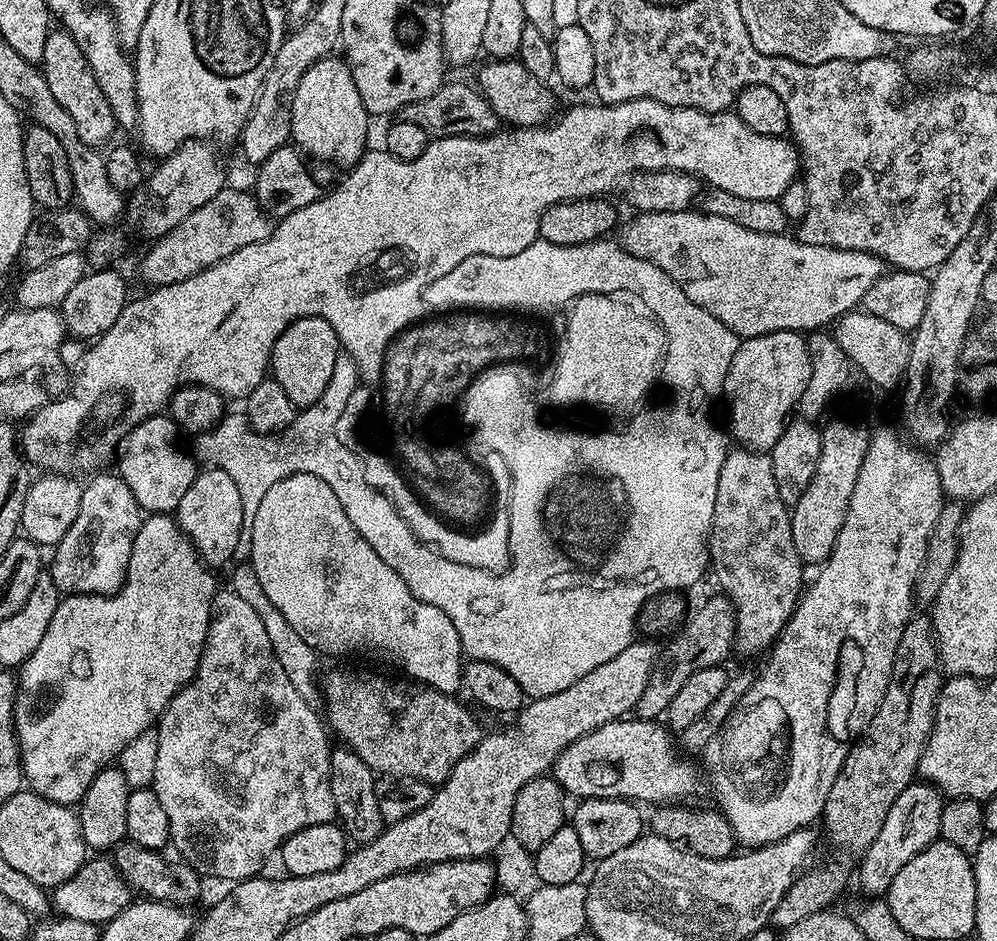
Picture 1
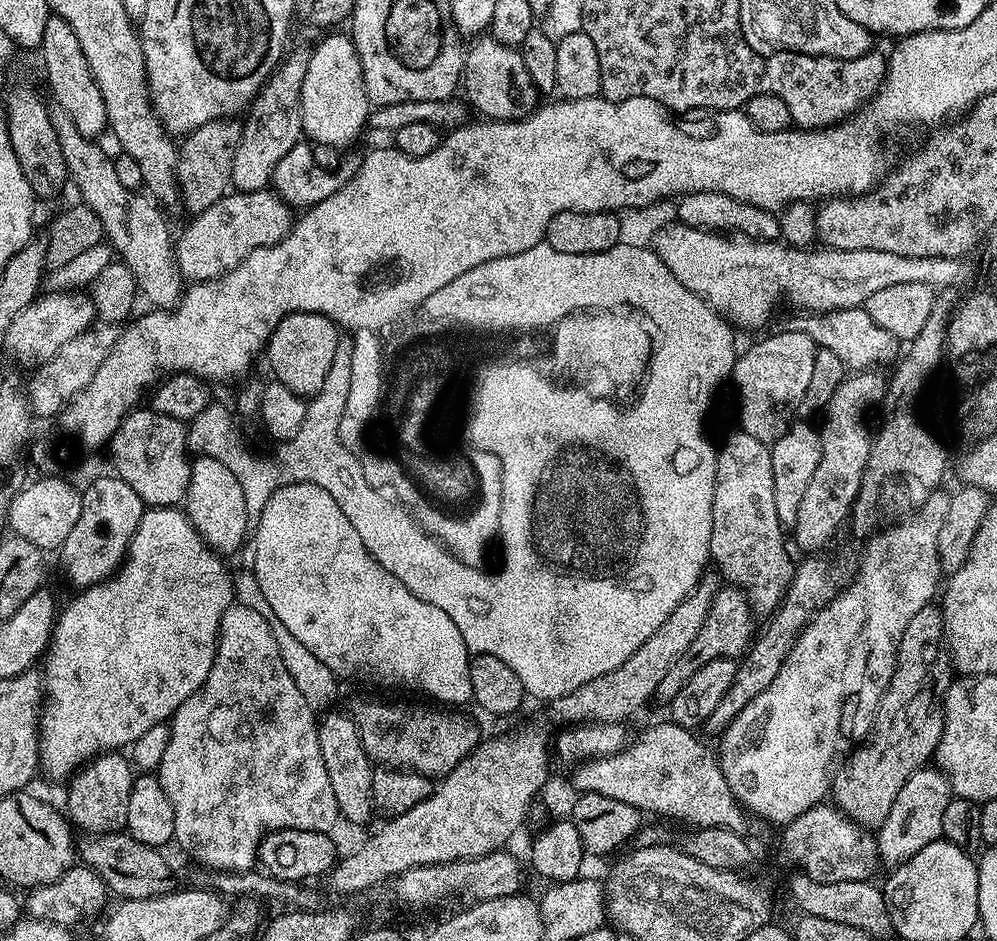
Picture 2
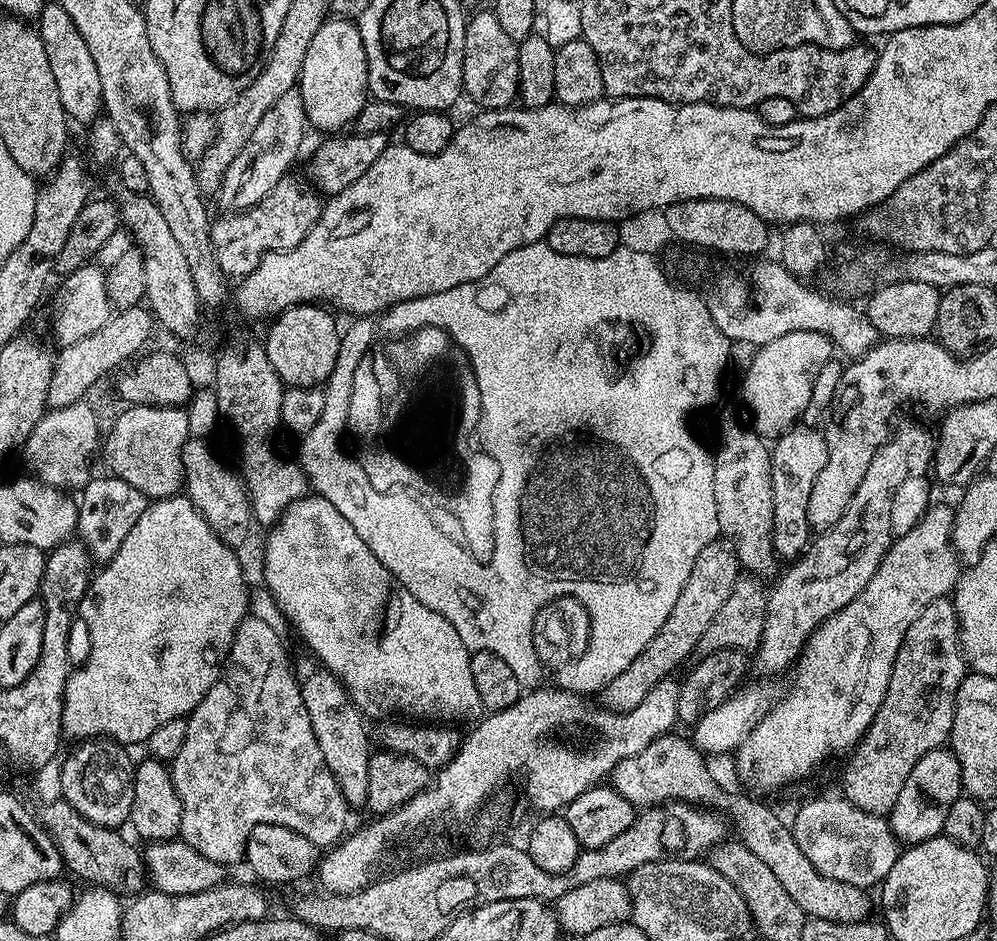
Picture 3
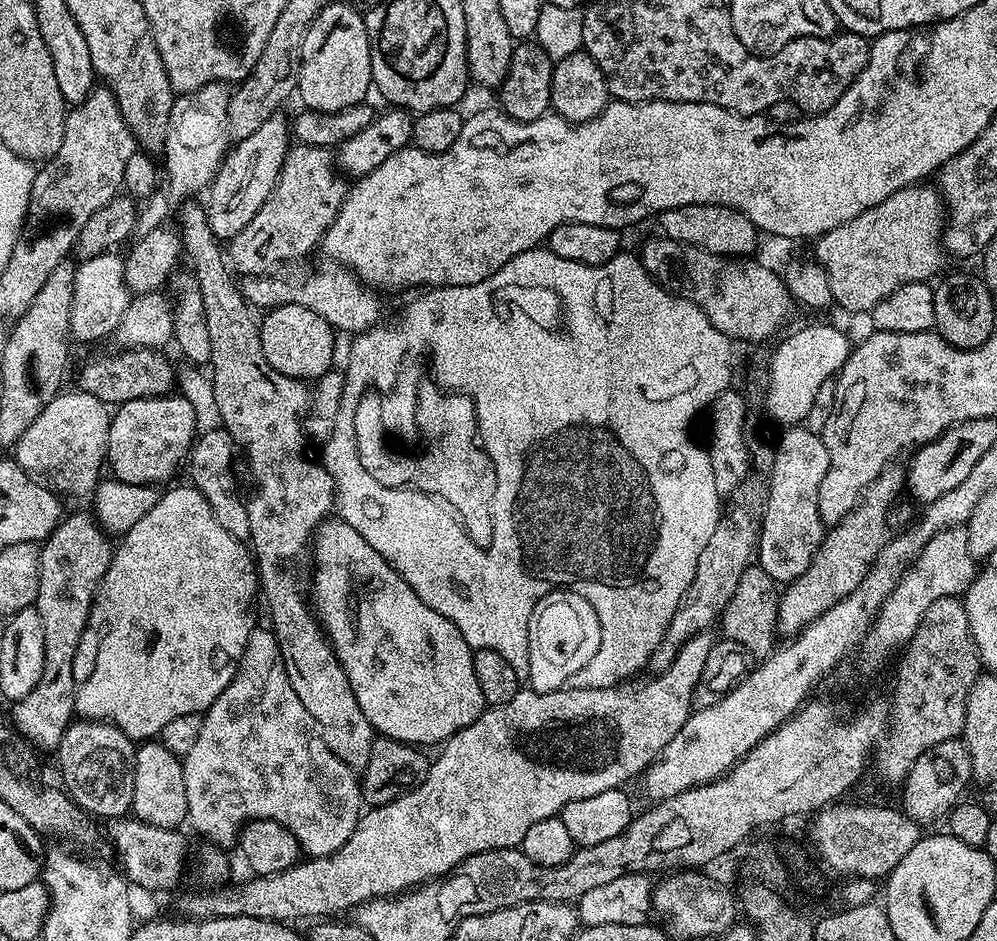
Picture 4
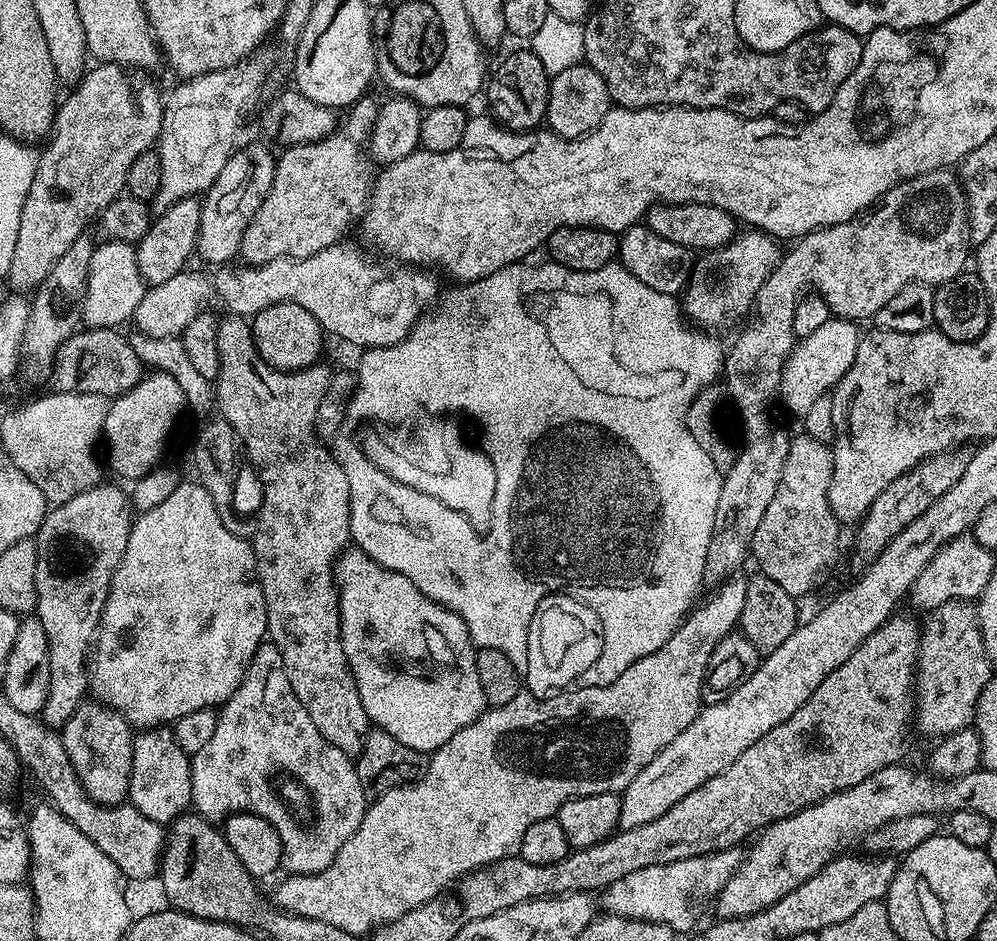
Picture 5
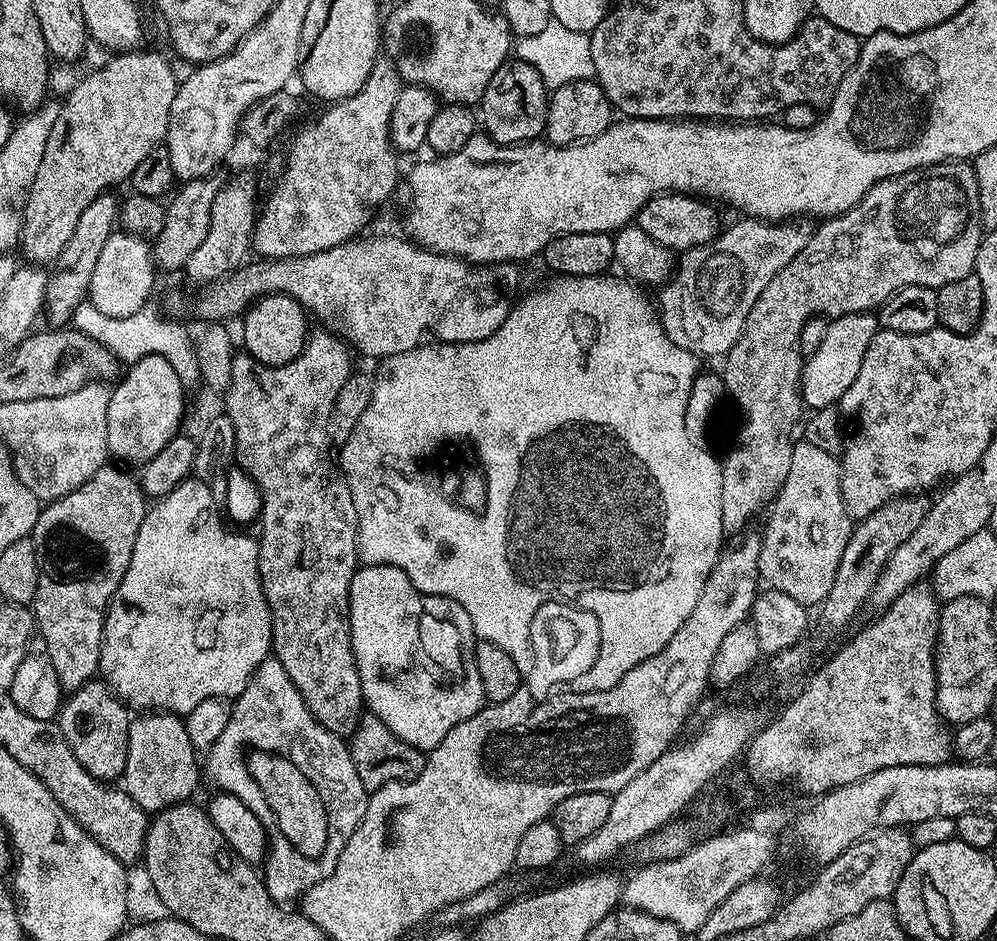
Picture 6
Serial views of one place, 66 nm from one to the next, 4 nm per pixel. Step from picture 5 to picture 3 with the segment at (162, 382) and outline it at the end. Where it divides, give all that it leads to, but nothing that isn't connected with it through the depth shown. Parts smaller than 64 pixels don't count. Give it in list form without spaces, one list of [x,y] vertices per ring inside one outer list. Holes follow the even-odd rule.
[[[134,404],[123,409],[116,416],[112,429],[107,429],[102,440],[102,456],[108,463],[107,471],[117,476],[122,482],[130,482],[134,490],[142,490],[149,501],[165,500],[168,496],[177,495],[185,487],[184,463],[180,455],[182,446],[190,439],[188,434],[188,414],[184,408],[171,408],[170,406],[146,406]]]

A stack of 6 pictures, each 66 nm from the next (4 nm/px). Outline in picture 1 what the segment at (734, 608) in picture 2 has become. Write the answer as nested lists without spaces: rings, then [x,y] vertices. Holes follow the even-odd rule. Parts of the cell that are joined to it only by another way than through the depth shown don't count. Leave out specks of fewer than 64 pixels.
[[[715,594],[696,613],[687,617],[686,623],[677,631],[676,640],[668,644],[668,649],[659,653],[656,666],[650,674],[650,682],[646,690],[642,690],[642,698],[638,698],[634,709],[640,718],[656,718],[667,713],[674,694],[690,678],[690,674],[698,674],[703,668],[714,668],[725,663],[728,655],[733,655],[736,643],[736,611],[730,598],[723,594]]]

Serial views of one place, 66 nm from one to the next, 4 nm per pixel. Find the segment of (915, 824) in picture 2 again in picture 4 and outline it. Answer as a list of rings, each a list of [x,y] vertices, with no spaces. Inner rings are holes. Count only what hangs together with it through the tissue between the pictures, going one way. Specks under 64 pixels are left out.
[[[963,739],[938,742],[938,746],[930,746],[930,750],[926,750],[917,758],[908,776],[902,781],[902,810],[921,826],[927,826],[931,820],[943,821],[952,811],[952,807],[961,803],[965,795],[964,787],[970,782],[973,783],[973,780],[970,750],[966,750]]]

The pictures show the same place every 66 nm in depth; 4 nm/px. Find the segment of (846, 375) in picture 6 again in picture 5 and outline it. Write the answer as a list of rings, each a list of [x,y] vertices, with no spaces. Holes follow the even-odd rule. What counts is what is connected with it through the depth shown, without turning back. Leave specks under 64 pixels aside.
[[[831,318],[814,333],[801,339],[793,347],[784,363],[784,373],[780,383],[779,399],[796,414],[802,414],[818,402],[818,398],[829,395],[836,383],[854,366],[854,356],[858,354],[858,344],[862,335],[861,329],[853,321],[843,318]]]

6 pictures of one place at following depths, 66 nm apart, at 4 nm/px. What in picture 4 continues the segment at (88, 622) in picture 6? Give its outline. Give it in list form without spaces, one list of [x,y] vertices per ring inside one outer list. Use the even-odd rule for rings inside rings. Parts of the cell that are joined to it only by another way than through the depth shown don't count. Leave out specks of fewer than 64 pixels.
[[[85,512],[65,515],[56,529],[40,544],[38,598],[34,607],[38,614],[42,614],[42,626],[46,634],[46,662],[42,666],[42,678],[38,678],[38,686],[34,686],[26,698],[11,705],[11,723],[15,731],[37,749],[59,748],[62,734],[76,716],[78,679],[72,663],[76,660],[76,651],[80,648],[88,615],[93,615],[96,591],[112,561],[114,544],[108,541],[111,540],[109,533],[96,523],[95,515]]]

